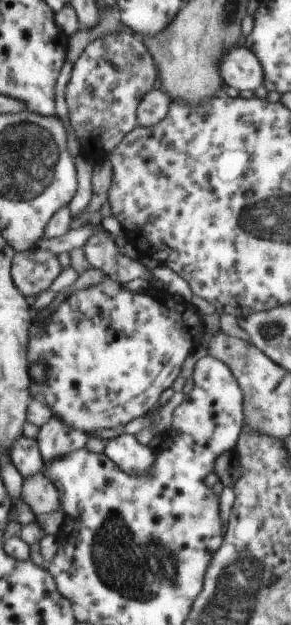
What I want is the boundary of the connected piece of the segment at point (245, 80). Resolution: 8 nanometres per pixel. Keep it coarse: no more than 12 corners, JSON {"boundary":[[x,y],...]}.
{"boundary":[[243,45],[225,54],[220,76],[254,93],[266,80],[263,64]]}

